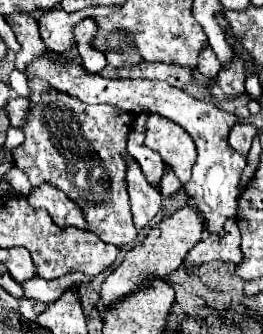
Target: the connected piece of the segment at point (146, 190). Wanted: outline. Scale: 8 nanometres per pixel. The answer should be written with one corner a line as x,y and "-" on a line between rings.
128,160
126,182
128,182
134,224
138,230
142,230
158,214
160,204
162,204
162,194
146,182
140,166
134,160

